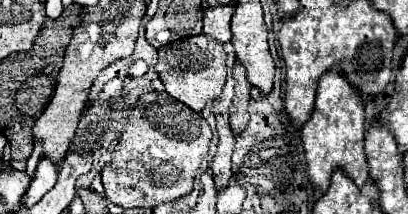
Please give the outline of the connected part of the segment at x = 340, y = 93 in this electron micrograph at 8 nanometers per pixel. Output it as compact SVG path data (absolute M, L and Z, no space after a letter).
M328 71L320 79L314 113L300 133L306 153L308 179L314 189L326 193L330 177L336 169L354 179L356 187L362 187L368 181L368 163L364 153L364 101L340 71Z

